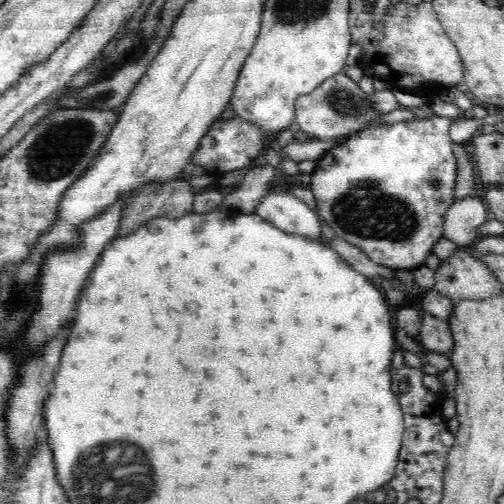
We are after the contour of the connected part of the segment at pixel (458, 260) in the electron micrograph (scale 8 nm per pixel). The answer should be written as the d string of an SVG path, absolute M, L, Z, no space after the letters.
M459 247L449 259L440 262L434 277L434 290L454 303L458 300L488 300L502 292L503 284L496 279L494 271Z

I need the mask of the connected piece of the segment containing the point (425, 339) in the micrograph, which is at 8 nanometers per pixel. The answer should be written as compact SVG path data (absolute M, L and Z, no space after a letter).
M430 313L421 317L420 343L428 352L447 355L454 346L450 325Z

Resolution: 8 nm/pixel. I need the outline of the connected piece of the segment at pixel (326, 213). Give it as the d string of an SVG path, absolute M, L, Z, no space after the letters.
M434 116L429 119L415 119L410 121L396 122L390 125L380 125L377 127L366 128L356 132L352 137L348 138L344 144L330 148L325 154L316 161L316 168L311 173L311 190L315 198L316 208L320 218L332 228L336 237L349 242L355 248L360 248L364 254L368 255L370 260L394 269L414 269L420 265L424 265L428 254L432 254L434 244L442 238L444 232L444 218L447 216L448 208L458 199L454 197L454 188L456 176L458 176L458 167L456 155L452 150L452 144L455 142L450 139L450 126L452 119L447 117Z

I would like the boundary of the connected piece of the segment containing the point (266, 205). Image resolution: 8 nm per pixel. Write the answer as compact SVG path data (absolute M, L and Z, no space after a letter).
M284 186L271 189L254 207L254 213L270 220L274 226L288 233L296 233L320 241L320 219L302 200Z

